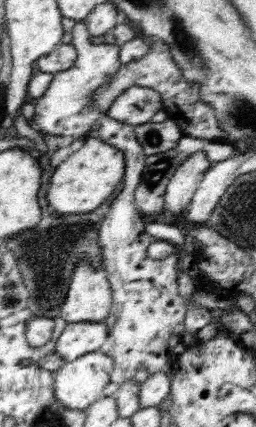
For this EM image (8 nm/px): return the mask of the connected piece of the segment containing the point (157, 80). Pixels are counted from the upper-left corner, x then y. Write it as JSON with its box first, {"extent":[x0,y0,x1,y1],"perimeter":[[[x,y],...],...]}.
{"extent":[93,40,225,141],"perimeter":[[[156,40],[154,43],[150,43],[149,52],[137,59],[136,61],[127,63],[125,66],[116,72],[113,80],[109,81],[107,86],[100,88],[98,91],[93,93],[94,102],[96,106],[100,107],[102,112],[108,113],[109,107],[118,97],[118,93],[132,85],[141,85],[142,87],[152,87],[160,92],[161,98],[163,100],[163,107],[169,113],[171,119],[178,122],[178,128],[182,132],[183,136],[190,136],[200,139],[210,139],[218,141],[220,137],[225,134],[219,129],[219,125],[216,125],[216,117],[211,111],[211,107],[208,107],[206,111],[210,111],[208,115],[208,129],[206,129],[206,134],[203,133],[202,125],[202,105],[200,98],[198,98],[198,84],[188,84],[184,82],[182,78],[182,72],[180,68],[174,64],[172,61],[172,56],[170,55],[170,50],[168,46],[162,42]]]}

